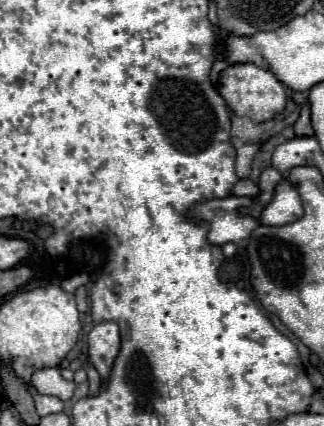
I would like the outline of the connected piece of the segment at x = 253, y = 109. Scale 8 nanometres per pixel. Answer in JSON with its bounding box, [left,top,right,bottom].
[218,64,288,122]

